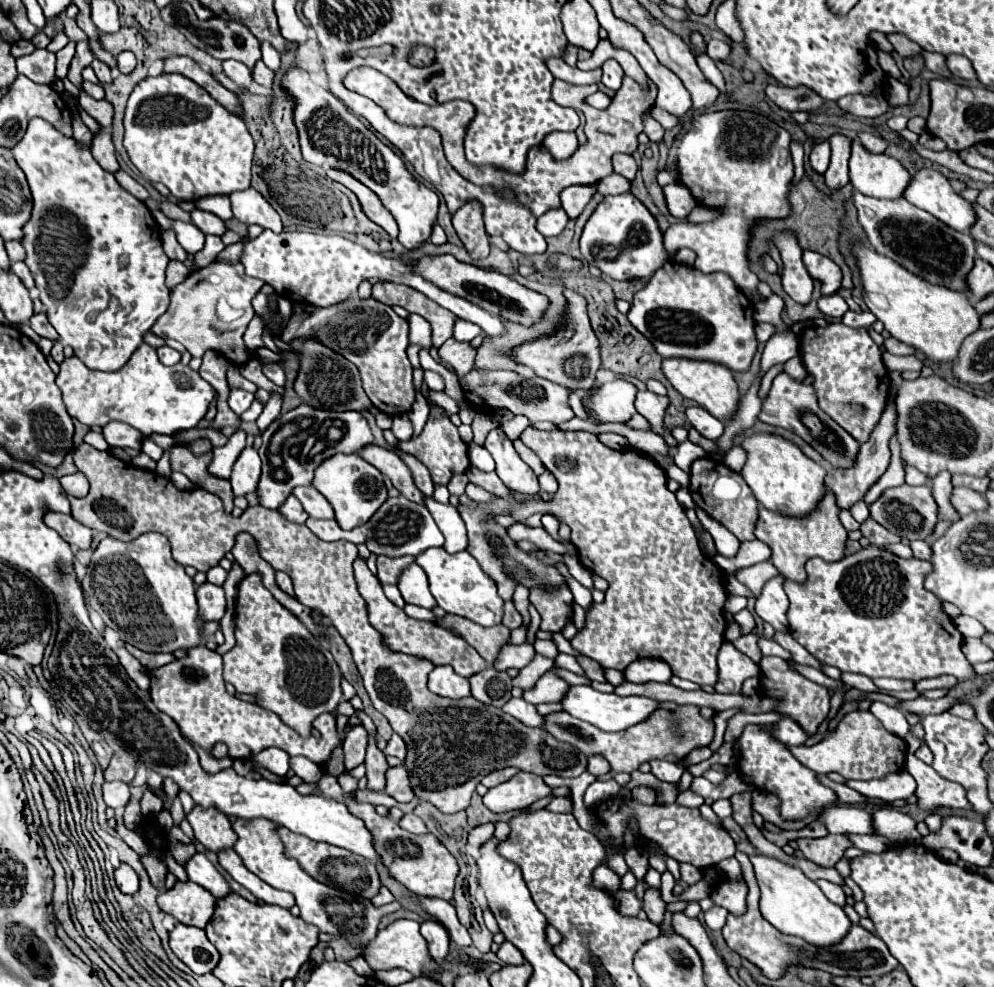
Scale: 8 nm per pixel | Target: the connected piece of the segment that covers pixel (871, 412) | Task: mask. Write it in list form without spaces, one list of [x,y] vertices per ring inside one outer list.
[[[841,322],[827,328],[809,326],[799,334],[799,356],[807,374],[813,376],[813,388],[819,408],[825,410],[859,444],[865,442],[877,426],[889,398],[891,378],[881,362],[879,346],[865,328],[849,328]]]

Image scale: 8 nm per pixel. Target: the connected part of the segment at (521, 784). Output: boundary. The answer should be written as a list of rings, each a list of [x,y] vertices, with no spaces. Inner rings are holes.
[[[517,772],[511,780],[505,784],[499,784],[497,788],[491,788],[483,796],[483,804],[491,812],[509,812],[509,810],[525,810],[539,798],[545,798],[553,792],[541,776],[529,774],[529,772]]]

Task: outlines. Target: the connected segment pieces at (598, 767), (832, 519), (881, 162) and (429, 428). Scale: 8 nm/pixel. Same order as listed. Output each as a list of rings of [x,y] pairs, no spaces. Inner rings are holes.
[[[591,756],[587,762],[587,772],[591,772],[593,776],[603,776],[609,772],[609,764],[603,756]]]
[[[827,490],[825,498],[819,502],[819,508],[813,512],[813,516],[789,518],[789,516],[777,516],[775,512],[761,508],[757,528],[755,528],[755,536],[771,548],[773,552],[771,562],[775,564],[775,568],[785,576],[785,580],[793,580],[801,584],[807,580],[805,562],[809,558],[817,556],[817,558],[823,558],[825,562],[837,562],[845,556],[847,534],[849,532],[843,528],[839,520],[837,502],[831,490]]]
[[[853,140],[849,176],[855,190],[865,196],[895,200],[903,198],[905,188],[911,184],[911,174],[895,158],[887,154],[873,154]]]
[[[429,418],[423,432],[417,438],[411,438],[403,442],[403,450],[417,456],[431,472],[431,478],[435,484],[447,486],[455,474],[463,474],[469,468],[469,456],[467,456],[467,446],[461,440],[457,426],[449,418]]]

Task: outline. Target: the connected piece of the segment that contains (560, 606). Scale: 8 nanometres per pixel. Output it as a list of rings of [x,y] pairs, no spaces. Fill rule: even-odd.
[[[561,584],[561,588],[555,588],[553,592],[543,592],[543,588],[529,588],[529,592],[531,604],[541,614],[541,630],[561,632],[573,604],[573,594],[569,586]]]

